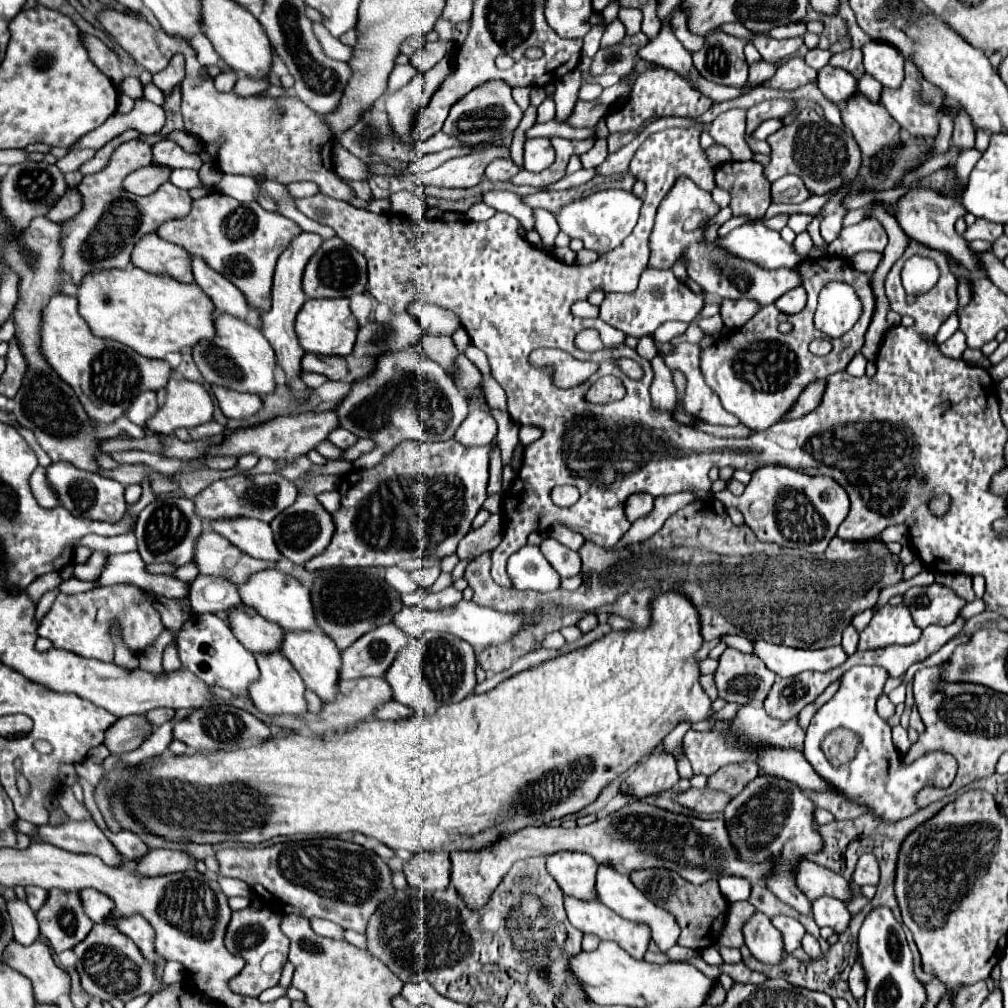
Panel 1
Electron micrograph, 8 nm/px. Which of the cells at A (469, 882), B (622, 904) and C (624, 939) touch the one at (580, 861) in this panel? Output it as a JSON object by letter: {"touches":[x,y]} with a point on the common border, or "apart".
{"A":{"touches":[576,851]},"B":{"touches":[595,882]},"C":{"touches":[579,899]}}

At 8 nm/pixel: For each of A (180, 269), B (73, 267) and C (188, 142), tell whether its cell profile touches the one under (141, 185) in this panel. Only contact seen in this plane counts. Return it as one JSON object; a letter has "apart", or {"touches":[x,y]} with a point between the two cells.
{"A":"apart","B":{"touches":[136,193]},"C":"apart"}

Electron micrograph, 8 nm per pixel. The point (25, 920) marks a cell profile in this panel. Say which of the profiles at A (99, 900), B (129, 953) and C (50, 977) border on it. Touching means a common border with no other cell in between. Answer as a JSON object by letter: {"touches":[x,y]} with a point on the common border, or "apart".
{"A":"apart","B":"apart","C":{"touches":[26,945]}}

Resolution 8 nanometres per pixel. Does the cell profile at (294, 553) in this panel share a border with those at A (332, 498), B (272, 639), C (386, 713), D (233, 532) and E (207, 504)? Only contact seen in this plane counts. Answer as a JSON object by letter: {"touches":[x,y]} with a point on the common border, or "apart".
{"A":{"touches":[323,507]},"B":"apart","C":"apart","D":{"touches":[274,540]},"E":{"touches":[284,508]}}

